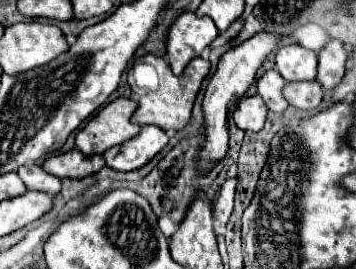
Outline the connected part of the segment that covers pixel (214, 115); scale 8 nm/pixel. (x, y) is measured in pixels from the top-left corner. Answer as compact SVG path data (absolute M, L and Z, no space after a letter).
M262 31L262 33L256 33L254 37L246 39L238 47L226 51L220 57L218 71L212 75L208 89L206 89L206 95L204 95L204 103L202 103L204 105L204 119L206 119L206 143L204 143L204 149L200 153L200 161L198 161L200 171L210 171L212 165L224 157L224 153L228 149L228 113L230 113L230 107L246 95L246 91L250 89L250 85L256 79L256 71L266 61L266 57L278 47L280 39L282 37L276 33Z

